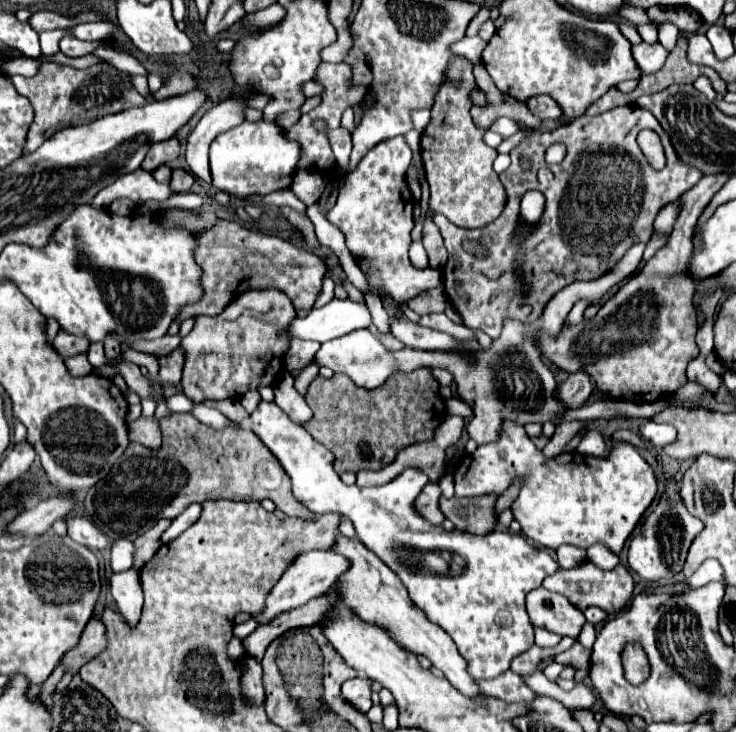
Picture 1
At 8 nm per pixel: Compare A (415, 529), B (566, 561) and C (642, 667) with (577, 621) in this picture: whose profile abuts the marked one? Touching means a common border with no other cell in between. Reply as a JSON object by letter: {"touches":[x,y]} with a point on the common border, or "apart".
{"A":{"touches":[525,604]},"B":"apart","C":"apart"}

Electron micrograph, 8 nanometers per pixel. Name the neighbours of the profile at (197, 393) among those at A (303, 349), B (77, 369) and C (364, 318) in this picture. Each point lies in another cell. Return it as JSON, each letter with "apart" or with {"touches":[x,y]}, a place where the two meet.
{"A":{"touches":[286,354]},"B":"apart","C":{"touches":[289,328]}}

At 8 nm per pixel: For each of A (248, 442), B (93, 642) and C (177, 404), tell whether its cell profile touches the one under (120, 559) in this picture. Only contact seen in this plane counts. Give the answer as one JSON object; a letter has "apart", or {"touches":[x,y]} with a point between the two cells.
{"A":{"touches":[124,539]},"B":"apart","C":"apart"}

